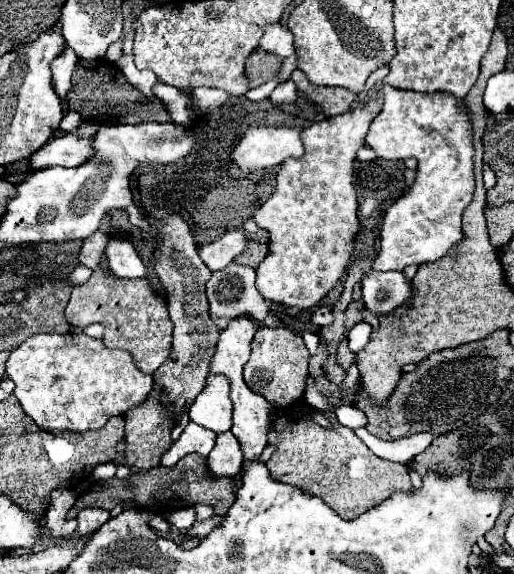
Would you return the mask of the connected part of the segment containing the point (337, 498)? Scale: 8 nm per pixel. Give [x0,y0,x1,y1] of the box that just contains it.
[268,411,412,519]

